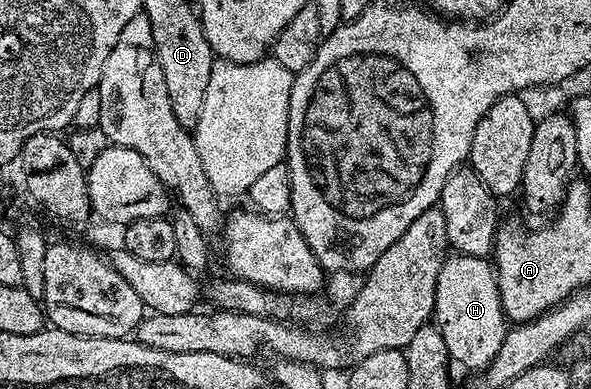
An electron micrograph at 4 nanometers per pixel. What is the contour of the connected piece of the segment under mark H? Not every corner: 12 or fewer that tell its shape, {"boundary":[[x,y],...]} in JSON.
{"boundary":[[454,253],[432,321],[451,362],[481,371],[508,322],[487,258]]}

